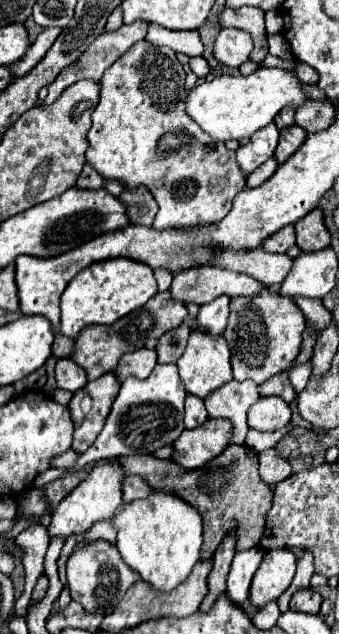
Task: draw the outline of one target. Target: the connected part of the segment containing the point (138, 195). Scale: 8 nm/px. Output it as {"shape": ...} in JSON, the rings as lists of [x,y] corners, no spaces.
{"shape":[[[144,185],[138,189],[126,189],[120,197],[126,203],[130,221],[134,225],[152,225],[158,213],[158,203],[154,201],[154,195],[148,189],[144,189]]]}

